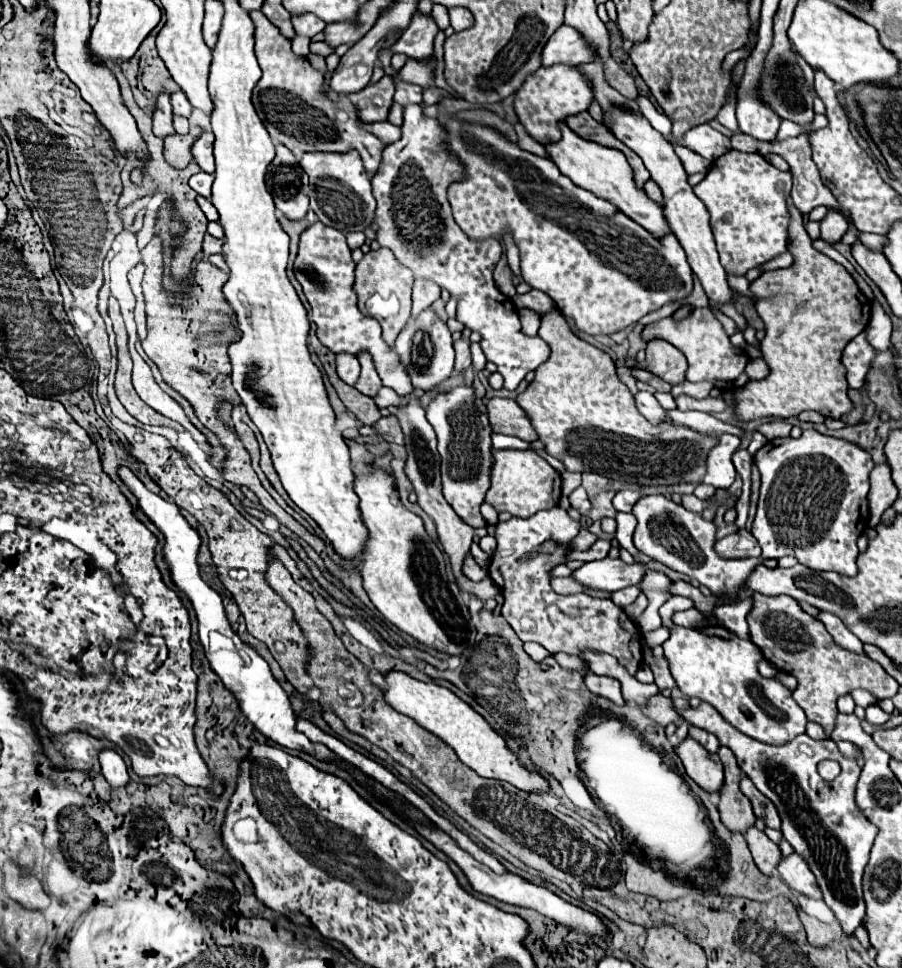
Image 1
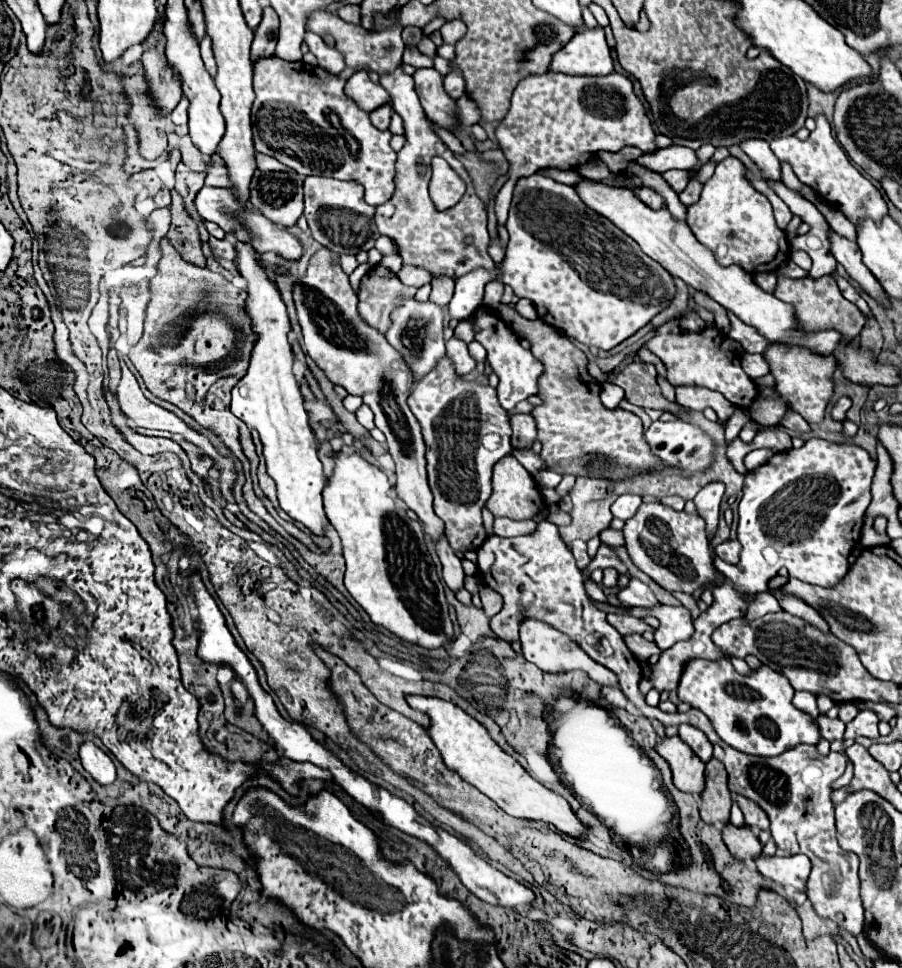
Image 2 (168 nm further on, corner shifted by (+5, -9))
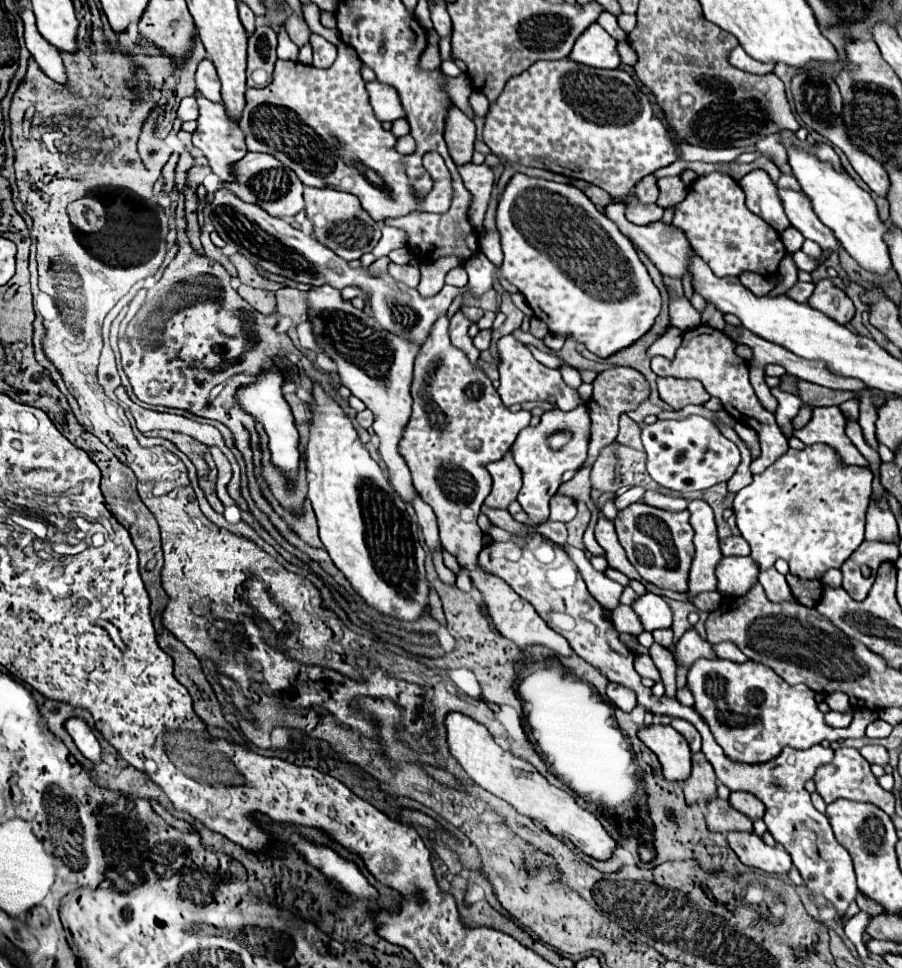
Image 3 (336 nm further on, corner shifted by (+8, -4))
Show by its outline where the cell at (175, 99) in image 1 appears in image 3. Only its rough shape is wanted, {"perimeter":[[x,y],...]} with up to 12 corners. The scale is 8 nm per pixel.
{"perimeter":[[185,97],[177,111],[179,119],[195,121],[199,105],[195,97]]}

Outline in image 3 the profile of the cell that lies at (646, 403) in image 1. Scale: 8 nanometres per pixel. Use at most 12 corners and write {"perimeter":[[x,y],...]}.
{"perimeter":[[697,415],[645,425],[647,473],[671,491],[725,483],[737,445]]}

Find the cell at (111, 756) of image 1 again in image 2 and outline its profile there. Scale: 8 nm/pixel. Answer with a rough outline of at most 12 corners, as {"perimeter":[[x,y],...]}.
{"perimeter":[[92,742],[80,746],[84,770],[102,786],[116,780],[110,756]]}

